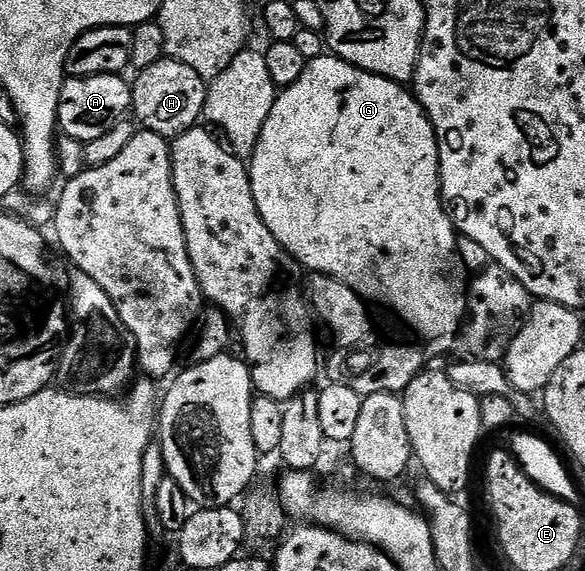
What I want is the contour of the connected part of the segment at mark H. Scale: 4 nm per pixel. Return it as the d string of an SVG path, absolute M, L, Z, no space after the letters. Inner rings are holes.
M164 58L153 62L153 66L138 69L136 76L139 77L131 84L131 112L139 124L143 123L140 125L146 131L174 138L204 119L203 107L209 84L197 74L197 70L193 70L193 66L185 66L185 62L177 58Z

